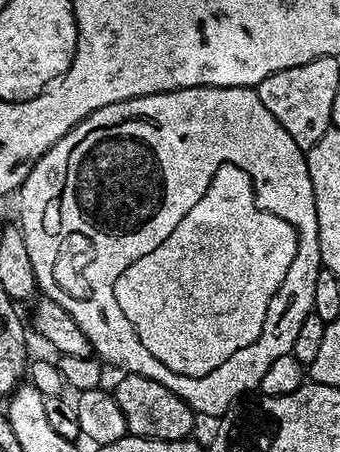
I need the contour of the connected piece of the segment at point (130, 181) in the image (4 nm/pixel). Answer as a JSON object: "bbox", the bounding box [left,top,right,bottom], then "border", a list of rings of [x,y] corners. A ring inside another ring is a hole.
{"bbox":[17,87,321,417],"border":[[[190,87],[180,91],[166,91],[160,95],[137,97],[129,101],[114,103],[106,106],[105,109],[99,109],[89,117],[82,119],[70,133],[61,137],[61,141],[57,141],[57,145],[50,147],[33,164],[24,178],[23,186],[17,192],[17,198],[19,198],[17,223],[23,229],[25,249],[29,249],[29,261],[33,261],[33,273],[38,290],[52,303],[61,305],[61,309],[69,312],[73,321],[77,321],[77,325],[81,325],[81,333],[85,333],[94,354],[104,364],[112,363],[115,367],[124,367],[122,369],[124,372],[149,377],[161,385],[170,387],[176,395],[187,402],[192,412],[198,413],[200,416],[202,416],[201,414],[215,415],[214,417],[222,416],[232,410],[234,403],[231,402],[234,399],[241,398],[246,391],[254,392],[257,380],[265,377],[269,365],[273,365],[273,361],[277,361],[277,357],[291,354],[293,341],[297,341],[297,332],[300,331],[301,325],[305,325],[305,317],[313,314],[313,292],[317,286],[317,273],[321,269],[321,260],[319,258],[319,226],[315,212],[315,194],[307,168],[307,157],[304,148],[299,147],[297,141],[293,141],[293,137],[289,137],[289,133],[285,133],[285,129],[281,129],[281,121],[277,121],[277,117],[273,117],[273,113],[269,113],[269,109],[265,109],[265,105],[261,105],[258,90],[250,87]],[[211,195],[223,195],[230,203],[235,203],[235,198],[241,197],[243,207],[255,207],[253,200],[255,195],[259,195],[259,211],[263,211],[263,215],[271,215],[271,211],[275,211],[275,215],[283,215],[283,219],[287,219],[287,223],[295,223],[293,230],[299,233],[299,247],[305,247],[305,249],[303,255],[293,257],[293,261],[289,265],[289,273],[285,273],[277,293],[269,301],[269,309],[265,313],[265,321],[263,322],[263,332],[259,334],[257,341],[250,343],[245,349],[233,353],[210,374],[198,376],[183,372],[183,347],[179,347],[179,343],[163,343],[163,339],[155,339],[155,335],[147,335],[147,331],[155,331],[155,327],[151,327],[151,323],[147,323],[147,327],[129,325],[129,321],[135,319],[135,315],[139,315],[139,279],[131,279],[131,266],[135,259],[141,257],[141,247],[146,247],[152,239],[163,239],[163,235],[169,235],[169,225],[177,225],[177,219],[183,219],[185,207],[191,207],[192,202],[215,203],[215,199]],[[99,255],[107,255],[107,263],[103,263],[103,259],[99,259]],[[99,267],[101,270],[107,271],[107,279],[111,279],[111,295],[103,295],[103,287],[99,287]]]}

